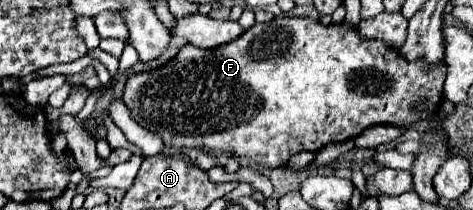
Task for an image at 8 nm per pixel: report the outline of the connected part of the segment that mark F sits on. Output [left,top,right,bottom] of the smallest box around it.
[123,18,447,166]

